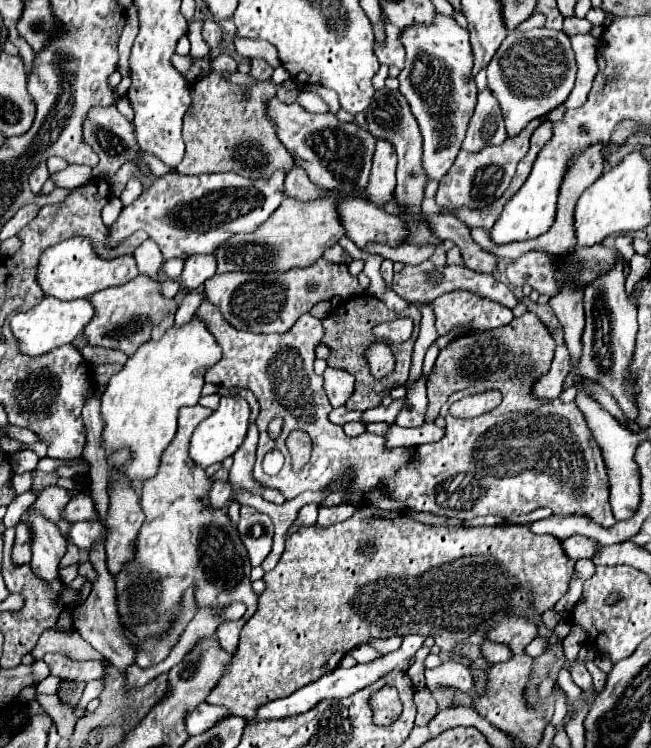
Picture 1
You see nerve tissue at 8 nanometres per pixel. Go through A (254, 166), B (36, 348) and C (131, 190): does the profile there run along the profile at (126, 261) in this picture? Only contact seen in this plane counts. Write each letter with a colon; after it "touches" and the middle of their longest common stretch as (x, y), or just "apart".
A: apart
B: touches (66, 300)
C: apart

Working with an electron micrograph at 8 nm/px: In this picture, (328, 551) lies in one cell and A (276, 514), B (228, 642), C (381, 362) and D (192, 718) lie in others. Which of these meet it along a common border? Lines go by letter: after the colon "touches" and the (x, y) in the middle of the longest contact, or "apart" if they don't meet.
A: touches (280, 557)
B: touches (239, 636)
C: apart
D: touches (219, 704)

